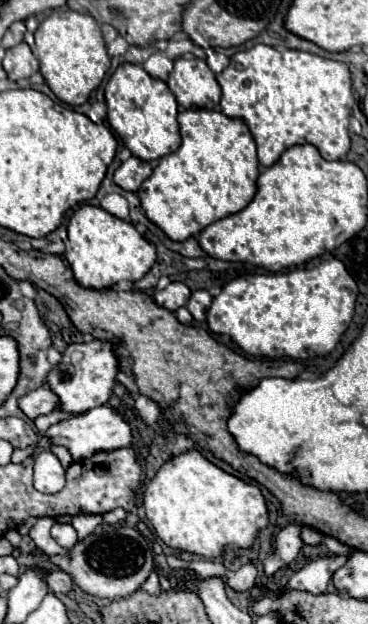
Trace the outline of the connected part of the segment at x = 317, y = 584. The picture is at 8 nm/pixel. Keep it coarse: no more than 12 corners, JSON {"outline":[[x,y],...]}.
{"outline":[[351,556],[306,563],[284,587],[320,595]]}

